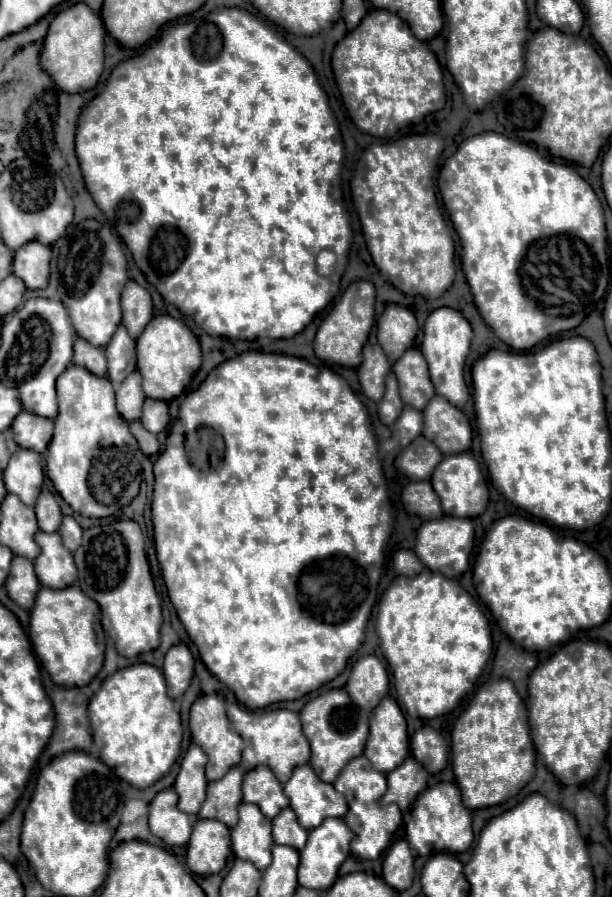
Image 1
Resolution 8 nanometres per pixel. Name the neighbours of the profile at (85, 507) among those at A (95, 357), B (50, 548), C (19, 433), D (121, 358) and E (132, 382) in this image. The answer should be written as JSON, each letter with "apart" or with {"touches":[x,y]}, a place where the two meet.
{"A":{"touches":[87,370]},"B":"apart","C":{"touches":[51,437]},"D":{"touches":[110,381]},"E":{"touches":[117,409]}}

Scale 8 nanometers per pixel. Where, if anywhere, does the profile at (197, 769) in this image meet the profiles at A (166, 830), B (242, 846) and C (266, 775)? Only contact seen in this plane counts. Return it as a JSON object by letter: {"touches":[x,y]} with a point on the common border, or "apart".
{"A":{"touches":[179,808]},"B":"apart","C":"apart"}

